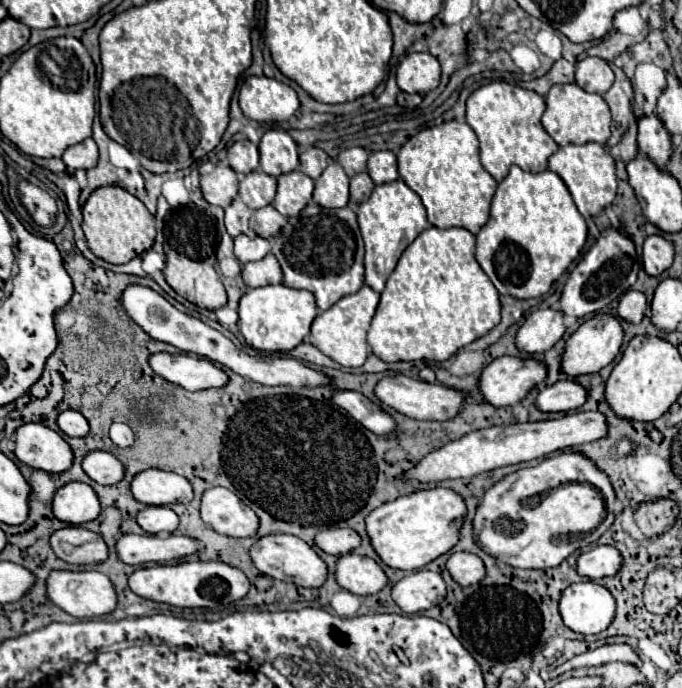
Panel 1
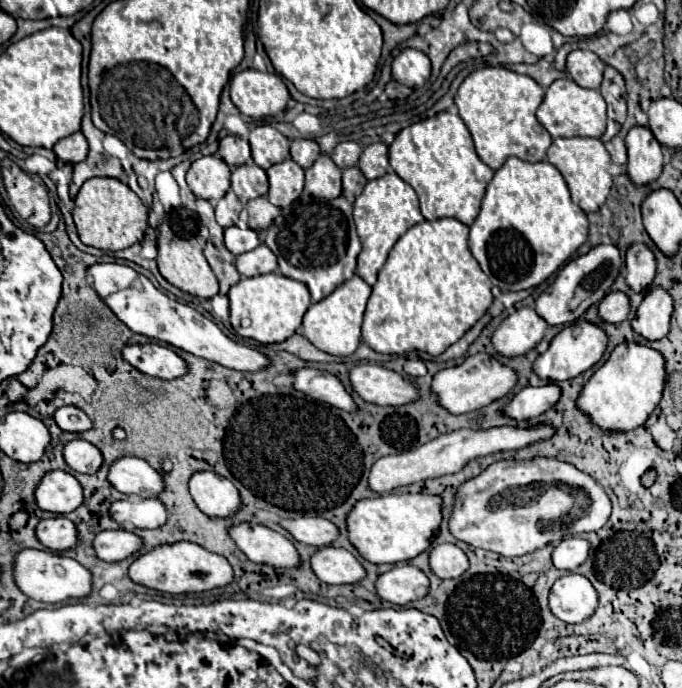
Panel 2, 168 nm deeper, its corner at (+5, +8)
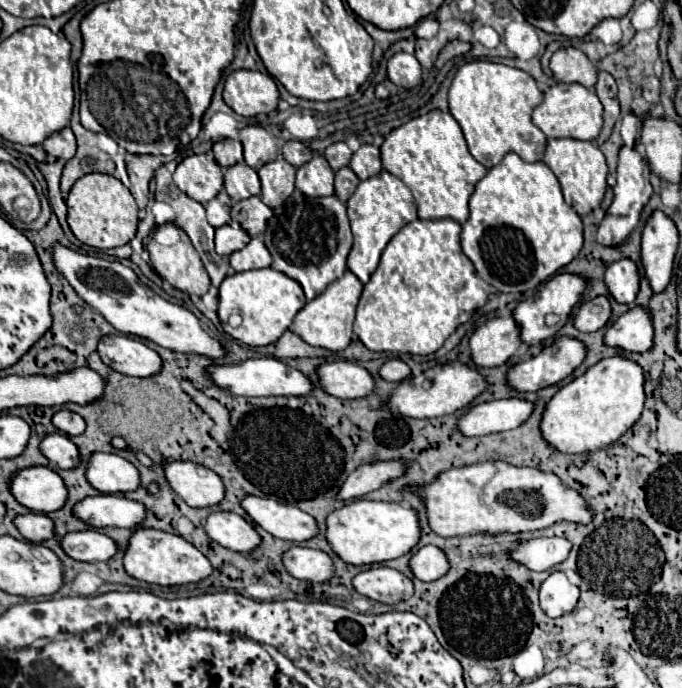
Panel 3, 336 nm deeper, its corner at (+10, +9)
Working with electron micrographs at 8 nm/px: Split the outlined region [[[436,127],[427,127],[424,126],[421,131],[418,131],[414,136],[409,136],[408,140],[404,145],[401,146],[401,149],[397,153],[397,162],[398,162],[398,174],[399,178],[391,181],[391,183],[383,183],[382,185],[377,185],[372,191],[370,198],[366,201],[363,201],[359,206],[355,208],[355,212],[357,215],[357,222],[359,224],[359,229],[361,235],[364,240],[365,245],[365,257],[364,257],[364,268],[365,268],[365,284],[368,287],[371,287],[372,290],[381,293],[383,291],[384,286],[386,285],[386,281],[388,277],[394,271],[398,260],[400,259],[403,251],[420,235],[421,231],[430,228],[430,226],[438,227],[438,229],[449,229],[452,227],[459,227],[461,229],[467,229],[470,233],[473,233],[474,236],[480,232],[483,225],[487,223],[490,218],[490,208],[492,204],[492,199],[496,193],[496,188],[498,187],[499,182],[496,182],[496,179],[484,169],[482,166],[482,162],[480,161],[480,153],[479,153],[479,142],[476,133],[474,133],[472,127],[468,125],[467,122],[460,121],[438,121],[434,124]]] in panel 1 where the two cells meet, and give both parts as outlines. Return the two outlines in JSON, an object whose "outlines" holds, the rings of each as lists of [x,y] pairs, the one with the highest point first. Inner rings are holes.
{"outlines":[[[[440,120],[434,124],[438,123],[440,125],[436,127],[424,126],[414,136],[409,136],[406,143],[401,146],[397,153],[399,178],[419,195],[431,226],[438,229],[459,227],[467,229],[476,236],[490,218],[492,199],[499,182],[496,182],[496,179],[482,166],[478,137],[467,122]]],[[[402,178],[375,186],[370,198],[359,204],[355,212],[365,245],[365,284],[381,293],[403,251],[431,224],[419,195]]]]}

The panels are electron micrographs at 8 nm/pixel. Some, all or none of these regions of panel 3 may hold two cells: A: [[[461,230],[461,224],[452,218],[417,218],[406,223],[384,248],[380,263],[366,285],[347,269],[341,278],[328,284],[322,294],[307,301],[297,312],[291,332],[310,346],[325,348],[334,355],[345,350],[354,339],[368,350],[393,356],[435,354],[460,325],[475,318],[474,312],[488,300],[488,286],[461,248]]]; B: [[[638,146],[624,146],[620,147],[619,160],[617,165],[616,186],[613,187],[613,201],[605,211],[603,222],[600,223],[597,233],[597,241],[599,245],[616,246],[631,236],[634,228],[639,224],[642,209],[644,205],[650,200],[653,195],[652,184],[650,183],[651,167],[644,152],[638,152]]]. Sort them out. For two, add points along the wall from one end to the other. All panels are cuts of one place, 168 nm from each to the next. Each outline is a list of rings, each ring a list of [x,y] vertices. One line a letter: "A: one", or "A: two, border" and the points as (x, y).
A: two, border (364, 285), (353, 315), (352, 334), (355, 338)
B: one

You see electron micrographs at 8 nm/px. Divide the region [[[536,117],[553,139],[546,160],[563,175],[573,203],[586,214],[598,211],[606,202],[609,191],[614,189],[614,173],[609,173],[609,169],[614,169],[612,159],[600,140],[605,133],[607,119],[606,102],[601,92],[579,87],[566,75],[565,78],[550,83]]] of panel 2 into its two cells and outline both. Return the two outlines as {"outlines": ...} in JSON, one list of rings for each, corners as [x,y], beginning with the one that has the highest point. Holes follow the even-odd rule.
{"outlines":[[[[570,76],[557,79],[545,90],[543,102],[536,112],[539,123],[552,139],[559,137],[591,137],[600,139],[606,128],[606,102],[596,89],[579,87]]],[[[559,137],[553,139],[551,147],[547,150],[546,160],[563,175],[565,183],[571,194],[571,199],[581,210],[588,213],[598,211],[612,191],[613,175],[609,169],[614,169],[610,154],[600,139],[591,137]]]]}

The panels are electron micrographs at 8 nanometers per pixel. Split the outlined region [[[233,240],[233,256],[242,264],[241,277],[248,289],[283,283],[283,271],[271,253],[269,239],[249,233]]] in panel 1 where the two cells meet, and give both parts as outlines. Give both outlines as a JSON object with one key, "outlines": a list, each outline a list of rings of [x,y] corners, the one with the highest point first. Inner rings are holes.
{"outlines":[[[[253,233],[238,235],[238,237],[233,240],[233,256],[235,256],[242,265],[263,259],[272,249],[269,239]]],[[[271,252],[263,259],[243,264],[241,269],[241,277],[248,289],[283,283],[280,263]]]]}

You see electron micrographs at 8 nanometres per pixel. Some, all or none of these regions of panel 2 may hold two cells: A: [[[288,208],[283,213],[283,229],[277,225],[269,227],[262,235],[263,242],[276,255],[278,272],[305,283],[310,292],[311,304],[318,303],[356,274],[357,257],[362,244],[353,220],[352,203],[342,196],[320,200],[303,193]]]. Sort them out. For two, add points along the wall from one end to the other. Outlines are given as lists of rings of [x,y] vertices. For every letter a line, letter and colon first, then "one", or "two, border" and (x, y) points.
A: one

